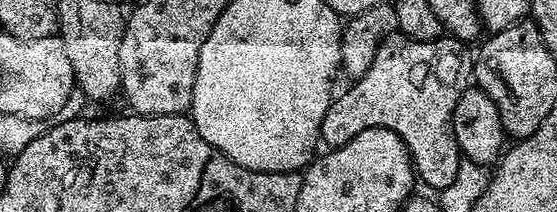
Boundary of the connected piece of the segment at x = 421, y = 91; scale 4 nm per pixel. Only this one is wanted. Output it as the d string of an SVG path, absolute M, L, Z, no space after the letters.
M400 33L386 35L375 53L375 61L371 61L371 69L367 69L363 77L352 80L349 86L353 87L347 88L342 95L340 92L330 103L327 113L323 113L320 142L332 149L347 145L347 141L363 133L363 129L391 129L391 133L401 135L403 145L407 145L416 178L434 187L434 192L441 192L455 181L455 173L459 173L459 165L463 162L453 132L453 114L459 97L471 86L473 79L474 56L465 47L468 46L462 40L452 37L415 41Z

